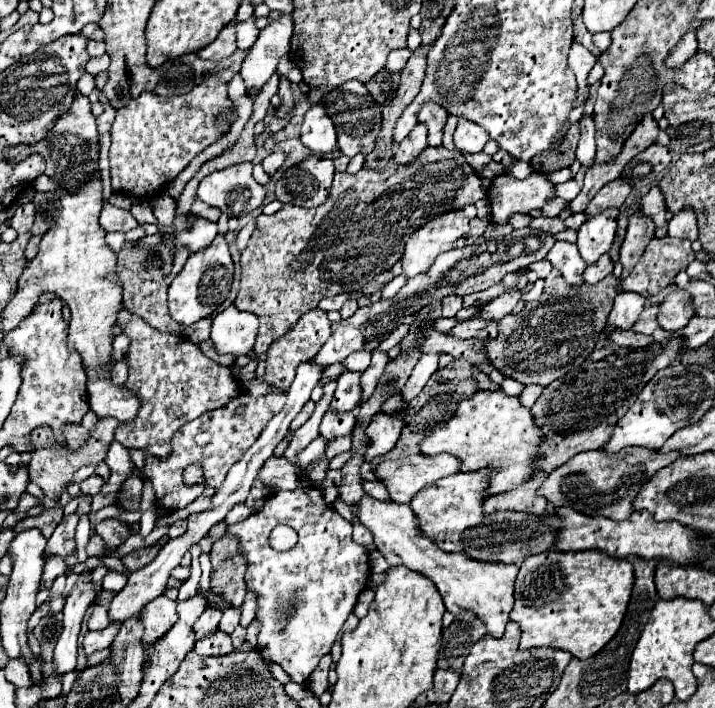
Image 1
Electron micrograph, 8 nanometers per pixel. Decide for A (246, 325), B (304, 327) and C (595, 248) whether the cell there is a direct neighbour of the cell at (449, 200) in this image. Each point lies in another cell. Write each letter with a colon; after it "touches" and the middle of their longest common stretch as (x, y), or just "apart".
A: touches (256, 316)
B: touches (292, 327)
C: apart

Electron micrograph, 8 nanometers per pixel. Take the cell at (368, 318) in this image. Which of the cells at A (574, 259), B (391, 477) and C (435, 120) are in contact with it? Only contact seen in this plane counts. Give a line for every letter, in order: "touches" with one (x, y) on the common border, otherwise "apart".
A: touches (550, 249)
B: apart
C: apart

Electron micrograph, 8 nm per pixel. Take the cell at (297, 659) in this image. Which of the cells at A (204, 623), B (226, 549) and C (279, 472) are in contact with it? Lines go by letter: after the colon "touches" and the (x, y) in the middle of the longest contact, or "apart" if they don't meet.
A: apart
B: touches (241, 557)
C: touches (288, 489)

